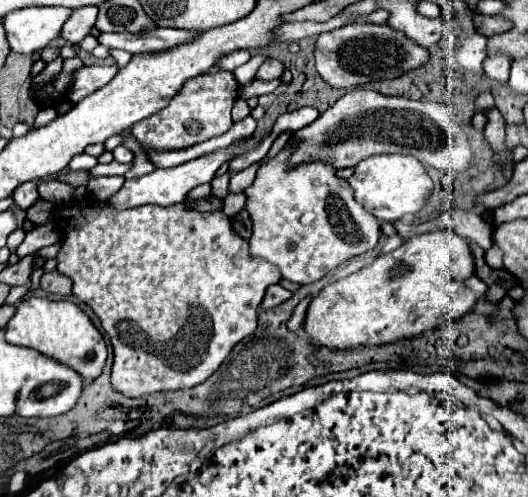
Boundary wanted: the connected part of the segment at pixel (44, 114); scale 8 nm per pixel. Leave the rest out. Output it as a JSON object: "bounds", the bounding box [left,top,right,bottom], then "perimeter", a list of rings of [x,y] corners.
{"bounds":[32,106,57,129],"perimeter":[[[54,106],[41,108],[32,126],[33,129],[42,127],[57,117],[57,111]]]}

